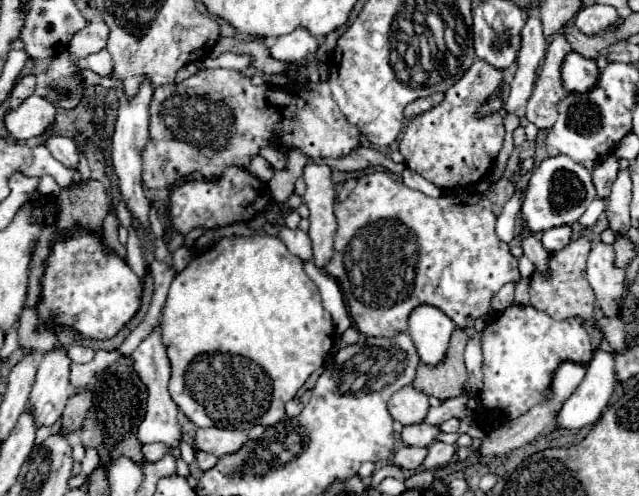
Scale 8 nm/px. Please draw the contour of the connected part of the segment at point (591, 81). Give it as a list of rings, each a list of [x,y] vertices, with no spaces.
[[[568,53],[562,65],[562,81],[564,89],[570,93],[588,93],[596,87],[600,79],[600,69],[594,59],[586,59],[576,53]]]

